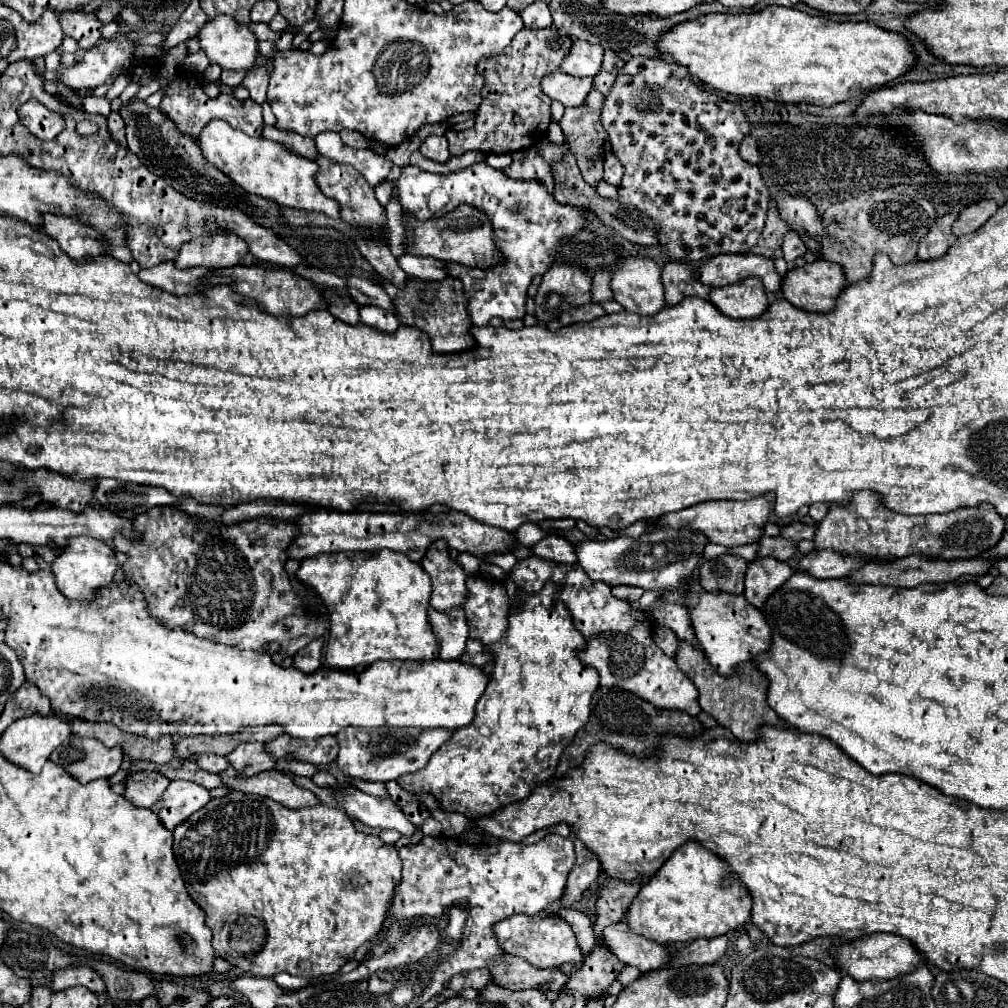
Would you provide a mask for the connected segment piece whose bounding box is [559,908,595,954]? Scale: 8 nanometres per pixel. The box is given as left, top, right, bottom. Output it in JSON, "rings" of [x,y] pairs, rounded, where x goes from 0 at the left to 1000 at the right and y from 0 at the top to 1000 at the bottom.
{"rings":[[[557,901],[557,903],[555,903],[555,909],[561,911],[561,913],[566,917],[566,921],[568,921],[568,925],[570,925],[570,929],[572,929],[572,935],[574,935],[578,946],[584,946],[586,940],[590,938],[590,937],[588,937],[590,933],[588,933],[586,913],[582,911],[582,907],[578,907],[578,905],[572,903],[572,901]]]}

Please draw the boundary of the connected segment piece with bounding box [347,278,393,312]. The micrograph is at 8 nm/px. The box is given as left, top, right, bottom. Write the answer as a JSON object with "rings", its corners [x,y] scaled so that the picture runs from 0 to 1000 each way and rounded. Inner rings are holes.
{"rings":[[[346,276],[346,292],[350,294],[350,298],[354,302],[370,302],[376,306],[382,306],[386,310],[390,310],[390,298],[386,298],[386,292],[372,280],[368,278],[360,278],[360,276]]]}

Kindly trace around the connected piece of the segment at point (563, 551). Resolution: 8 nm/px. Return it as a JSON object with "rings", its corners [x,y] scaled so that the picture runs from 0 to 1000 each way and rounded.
{"rings":[[[547,530],[547,532],[541,532],[537,538],[533,538],[531,542],[527,542],[527,548],[529,552],[535,552],[539,556],[549,556],[549,558],[572,558],[570,554],[570,546],[566,542],[566,538],[563,538],[561,534],[553,532],[553,530]]]}

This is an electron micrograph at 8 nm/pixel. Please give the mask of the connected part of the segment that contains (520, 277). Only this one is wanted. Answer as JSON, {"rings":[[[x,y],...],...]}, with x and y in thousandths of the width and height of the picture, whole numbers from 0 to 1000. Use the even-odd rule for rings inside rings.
{"rings":[[[481,161],[469,163],[465,167],[447,171],[447,173],[428,173],[420,171],[414,165],[400,167],[400,173],[392,181],[380,181],[372,185],[374,198],[382,204],[394,183],[396,198],[402,210],[412,212],[414,218],[424,218],[426,214],[439,214],[451,208],[455,202],[467,202],[479,208],[489,226],[493,246],[499,250],[501,262],[489,264],[483,268],[463,266],[463,272],[457,276],[461,292],[465,296],[463,308],[471,323],[481,323],[483,317],[495,313],[519,315],[523,286],[531,272],[541,272],[549,262],[549,246],[555,244],[555,238],[568,234],[580,224],[580,216],[574,206],[555,202],[547,192],[541,190],[541,185],[531,179],[507,179],[497,169],[487,167]]]}

